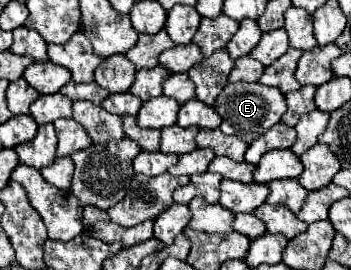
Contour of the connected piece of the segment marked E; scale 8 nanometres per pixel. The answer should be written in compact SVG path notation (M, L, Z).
M227 82L221 94L217 96L215 110L223 118L219 130L223 134L233 134L243 142L251 144L255 138L263 136L271 126L281 122L281 114L287 110L285 94L275 88L267 88L259 82Z

